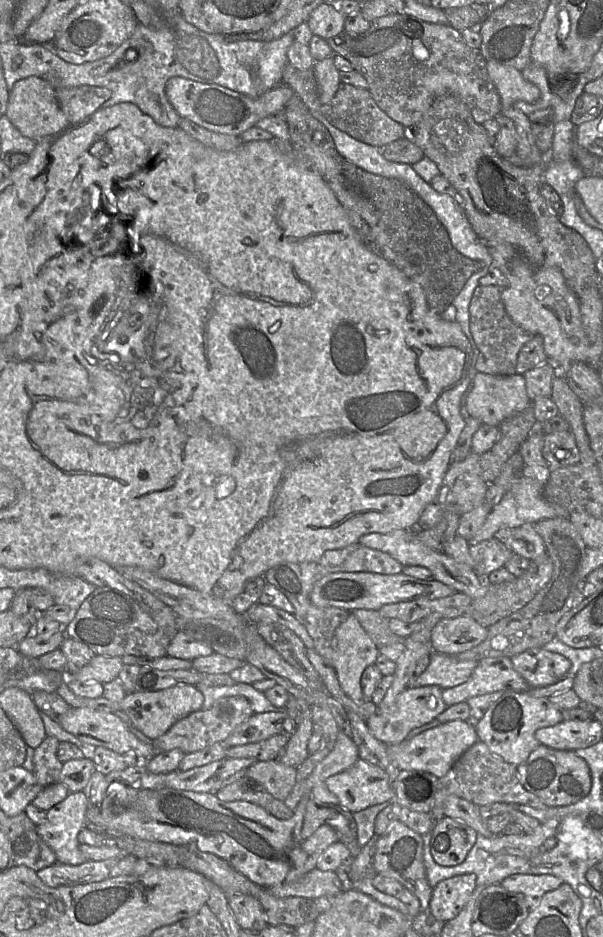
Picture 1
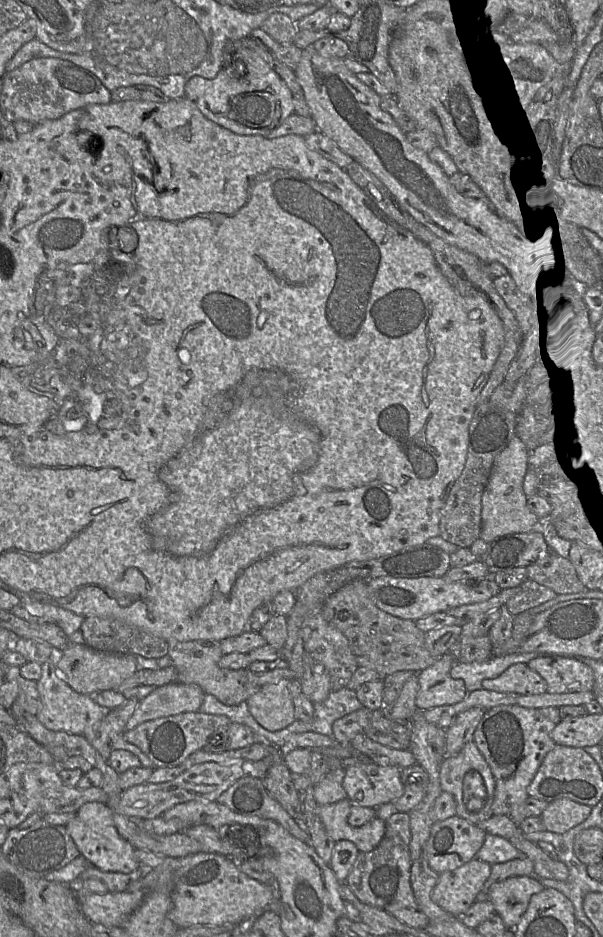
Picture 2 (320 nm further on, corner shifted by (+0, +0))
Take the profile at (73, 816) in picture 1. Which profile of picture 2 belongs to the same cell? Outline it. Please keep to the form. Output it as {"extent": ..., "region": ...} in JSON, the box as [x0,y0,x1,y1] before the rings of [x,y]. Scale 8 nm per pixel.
{"extent":[65,802,141,873],"region":[[[101,802],[85,803],[65,828],[77,846],[80,855],[90,865],[102,871],[121,873],[132,873],[141,866],[134,856],[135,848],[119,835],[114,824],[113,811],[106,804]]]}

